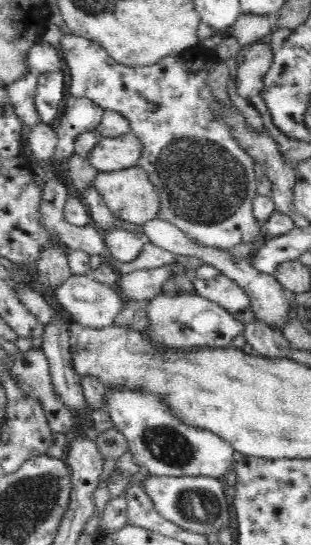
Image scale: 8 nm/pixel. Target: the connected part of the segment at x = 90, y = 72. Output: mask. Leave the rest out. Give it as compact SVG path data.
M74 33L63 35L57 47L72 75L71 97L85 98L103 111L120 114L128 121L134 138L142 144L137 165L146 171L158 192L158 218L178 226L195 245L221 251L248 250L252 243L266 238L262 224L253 213L253 201L259 189L254 162L238 148L228 128L218 122L218 104L207 84L208 70L218 61L216 50L198 43L149 66L127 66L114 60L100 44Z

